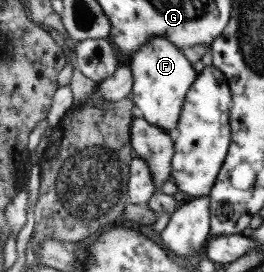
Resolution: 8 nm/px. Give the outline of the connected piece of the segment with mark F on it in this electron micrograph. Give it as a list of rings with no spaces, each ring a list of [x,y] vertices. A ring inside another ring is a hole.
[[[151,36],[126,62],[133,75],[131,96],[138,114],[152,125],[174,134],[186,94],[197,78],[198,73],[193,64],[186,59],[183,50],[160,36]]]

